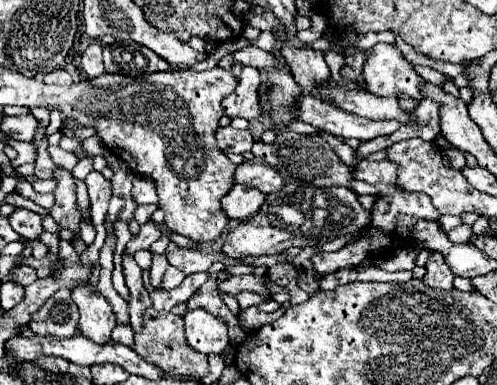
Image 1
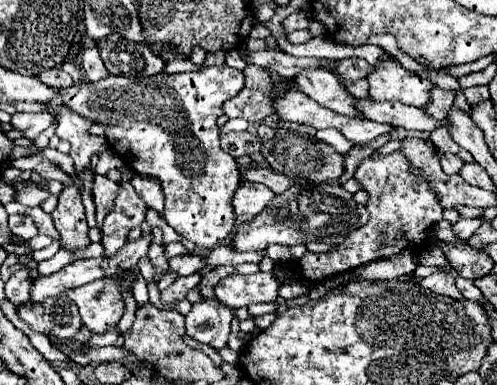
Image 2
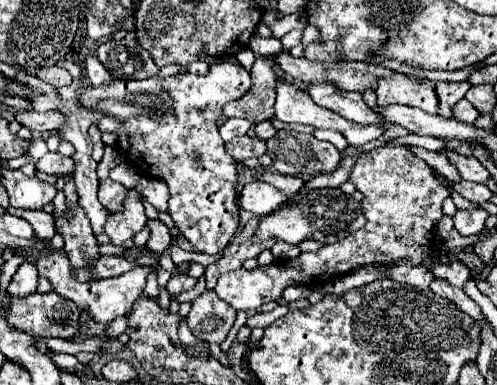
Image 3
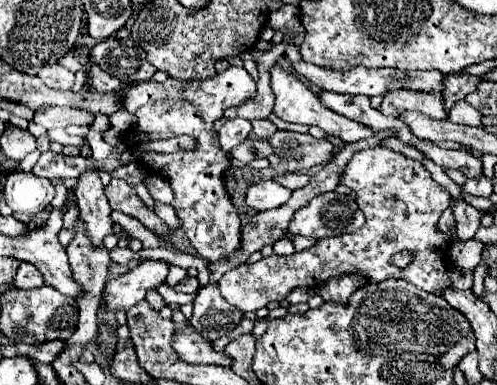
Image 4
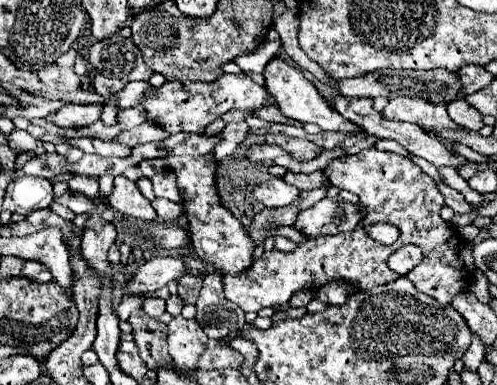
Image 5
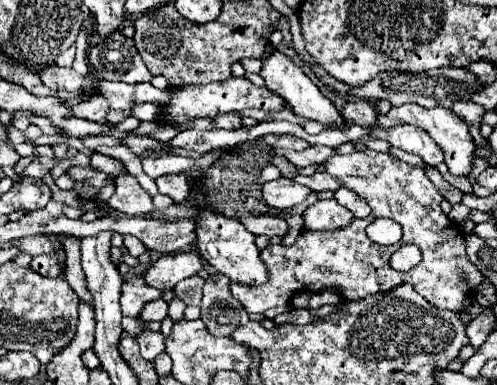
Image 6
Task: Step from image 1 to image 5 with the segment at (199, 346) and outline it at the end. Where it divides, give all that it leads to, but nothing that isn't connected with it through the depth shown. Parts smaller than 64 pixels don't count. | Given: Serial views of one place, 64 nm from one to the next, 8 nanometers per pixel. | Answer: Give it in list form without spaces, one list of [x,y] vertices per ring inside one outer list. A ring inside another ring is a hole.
[[[214,272],[204,278],[204,286],[196,300],[196,322],[208,338],[220,340],[230,330],[244,326],[244,310],[226,300],[222,290],[222,276]]]

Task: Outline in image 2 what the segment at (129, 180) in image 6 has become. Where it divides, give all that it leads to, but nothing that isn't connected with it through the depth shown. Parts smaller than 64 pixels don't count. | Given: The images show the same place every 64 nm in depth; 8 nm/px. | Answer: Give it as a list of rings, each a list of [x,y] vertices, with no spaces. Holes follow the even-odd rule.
[[[94,174],[94,184],[92,184],[92,198],[96,204],[96,228],[102,232],[104,216],[112,210],[114,198],[118,194],[118,184],[108,180],[106,176]],[[154,228],[152,232],[154,232],[154,242],[152,242],[152,246],[150,246],[148,256],[150,256],[150,262],[152,262],[152,266],[154,266],[154,282],[158,284],[160,278],[164,276],[164,272],[168,270],[168,260],[166,260],[166,256],[164,256],[164,248],[162,248],[162,230]]]

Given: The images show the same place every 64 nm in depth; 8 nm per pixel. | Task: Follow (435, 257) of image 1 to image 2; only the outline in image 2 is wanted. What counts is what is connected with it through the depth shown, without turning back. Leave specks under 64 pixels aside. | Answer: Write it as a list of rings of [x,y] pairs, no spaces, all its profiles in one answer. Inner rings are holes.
[[[434,272],[428,278],[422,278],[420,284],[432,292],[444,294],[444,296],[452,296],[456,300],[462,300],[464,296],[460,294],[460,290],[454,286],[454,278],[448,272]]]

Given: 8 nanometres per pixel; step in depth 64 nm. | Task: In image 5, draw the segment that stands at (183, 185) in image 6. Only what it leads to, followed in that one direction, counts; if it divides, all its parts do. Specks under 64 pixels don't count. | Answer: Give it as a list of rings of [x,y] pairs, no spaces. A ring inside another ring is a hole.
[[[164,172],[164,174],[156,174],[150,178],[152,182],[152,190],[156,194],[156,198],[166,198],[170,202],[180,202],[180,192],[176,188],[176,176],[172,176],[172,172]]]

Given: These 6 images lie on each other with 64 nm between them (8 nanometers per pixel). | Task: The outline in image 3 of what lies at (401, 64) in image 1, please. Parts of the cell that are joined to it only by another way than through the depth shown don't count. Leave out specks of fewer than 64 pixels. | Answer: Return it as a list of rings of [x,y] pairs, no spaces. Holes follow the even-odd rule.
[[[380,76],[376,86],[378,104],[418,106],[424,112],[438,114],[438,98],[434,84],[412,80],[408,76]]]

